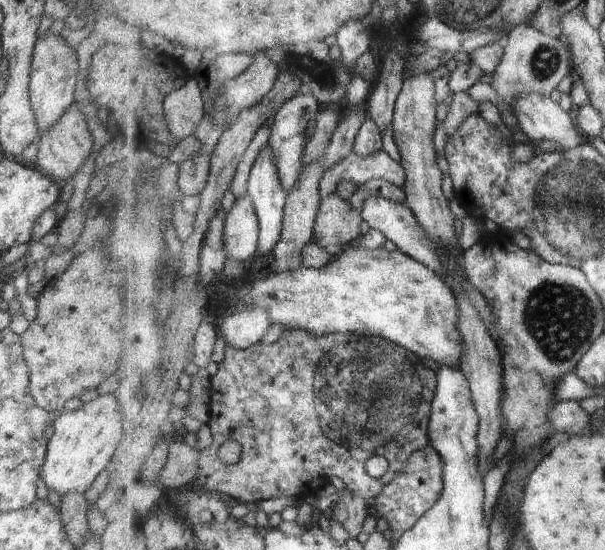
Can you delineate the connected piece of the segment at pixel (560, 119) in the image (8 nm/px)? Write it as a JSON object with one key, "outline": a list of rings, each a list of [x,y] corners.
{"outline":[[[530,93],[517,98],[513,119],[533,141],[558,142],[563,150],[580,145],[581,130],[576,124],[575,114],[562,108],[550,96]]]}

